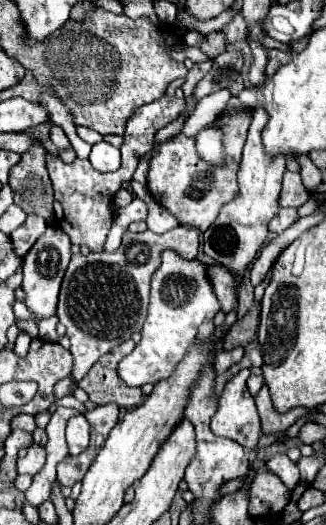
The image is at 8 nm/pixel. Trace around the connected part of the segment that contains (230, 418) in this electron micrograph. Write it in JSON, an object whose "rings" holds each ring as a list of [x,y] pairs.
{"rings":[[[241,369],[225,383],[217,411],[211,417],[211,431],[219,437],[237,441],[245,449],[253,449],[261,437],[261,421],[255,399],[245,385],[247,377],[249,369]]]}

